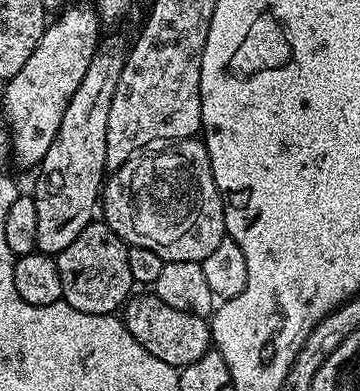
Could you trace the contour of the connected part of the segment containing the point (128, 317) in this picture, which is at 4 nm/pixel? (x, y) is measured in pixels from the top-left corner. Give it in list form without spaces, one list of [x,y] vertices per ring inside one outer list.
[[[152,294],[136,296],[124,305],[123,319],[131,338],[135,338],[147,354],[155,354],[155,358],[167,362],[167,366],[180,370],[191,366],[191,362],[198,361],[205,352],[210,351],[211,324],[206,317],[175,310],[175,306],[167,306],[167,302]]]

